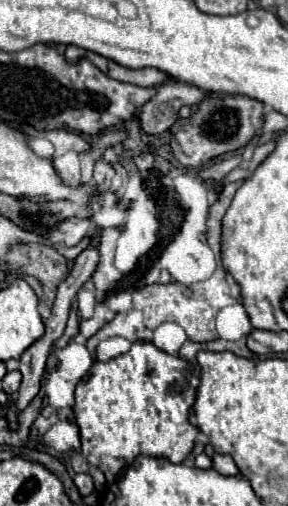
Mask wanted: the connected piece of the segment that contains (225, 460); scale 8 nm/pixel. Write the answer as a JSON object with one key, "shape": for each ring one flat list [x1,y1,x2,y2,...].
{"shape":[[213,455,213,469,219,471,221,475,241,475,241,471,237,469,237,465,231,461,231,457,227,455]]}

